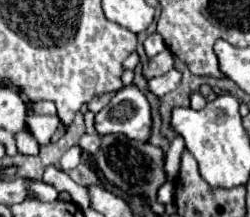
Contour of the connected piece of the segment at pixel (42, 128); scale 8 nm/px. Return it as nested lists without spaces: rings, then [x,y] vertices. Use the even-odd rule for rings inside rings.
[[[28,111],[28,117],[26,117],[28,131],[34,135],[34,139],[36,139],[42,147],[50,143],[52,135],[54,135],[56,129],[58,129],[58,123],[60,123],[58,117],[52,117],[52,115],[36,115],[34,111]]]

